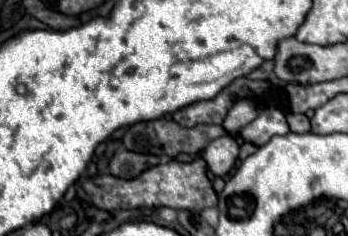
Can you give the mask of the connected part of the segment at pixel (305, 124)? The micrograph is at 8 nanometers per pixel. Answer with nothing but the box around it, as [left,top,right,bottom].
[287,114,309,134]

